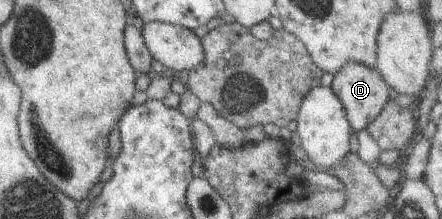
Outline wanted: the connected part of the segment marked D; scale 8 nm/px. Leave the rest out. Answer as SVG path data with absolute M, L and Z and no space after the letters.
M359 62L345 64L333 77L330 88L331 92L339 98L339 102L343 104L345 116L347 116L353 132L361 132L361 130L367 129L367 126L379 116L383 106L388 104L393 97L393 93L389 86L383 82L379 72L376 69L367 68L365 64L359 64Z

